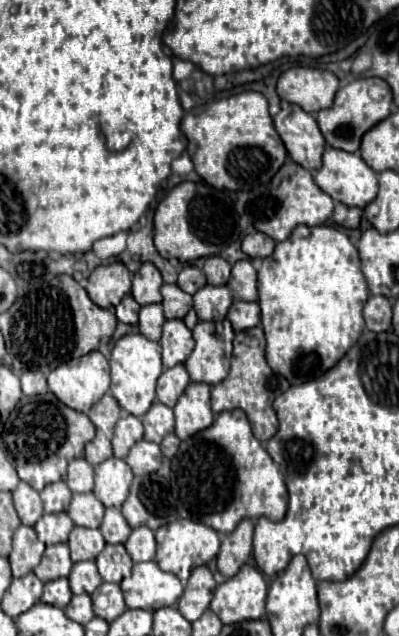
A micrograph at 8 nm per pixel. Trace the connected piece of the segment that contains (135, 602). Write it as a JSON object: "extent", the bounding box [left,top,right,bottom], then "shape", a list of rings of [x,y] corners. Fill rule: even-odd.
{"extent":[120,560,182,612],"shape":[[[154,560],[134,564],[132,574],[120,582],[128,608],[156,612],[164,606],[176,606],[182,596],[180,580],[158,568]]]}

